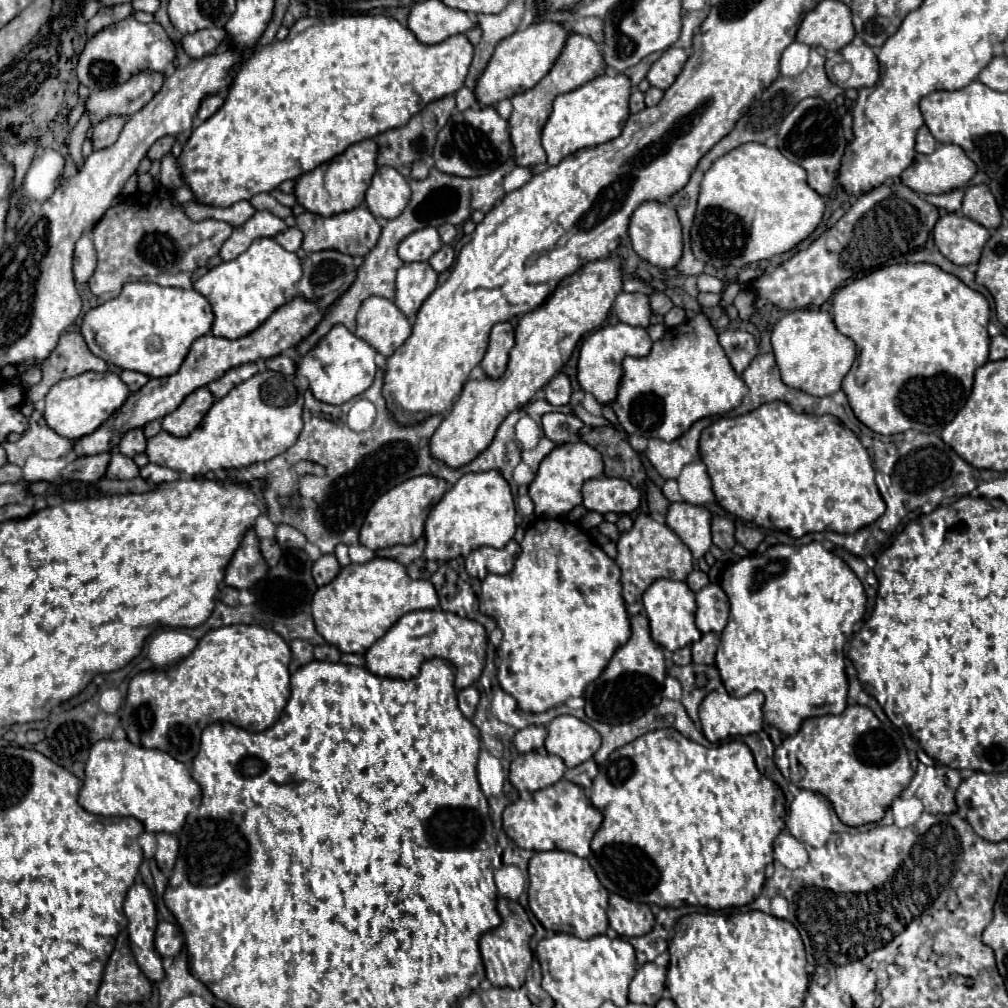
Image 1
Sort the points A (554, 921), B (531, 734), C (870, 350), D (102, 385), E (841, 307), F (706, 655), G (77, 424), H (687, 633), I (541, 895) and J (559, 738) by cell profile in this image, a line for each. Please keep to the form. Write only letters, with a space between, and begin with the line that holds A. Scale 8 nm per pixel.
A I
B
C E
D G
F
H
J

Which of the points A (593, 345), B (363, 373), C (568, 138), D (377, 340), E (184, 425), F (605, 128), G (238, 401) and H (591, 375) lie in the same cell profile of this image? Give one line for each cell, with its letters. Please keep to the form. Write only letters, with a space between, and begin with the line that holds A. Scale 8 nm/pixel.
A H
B
C F
D
E
G

